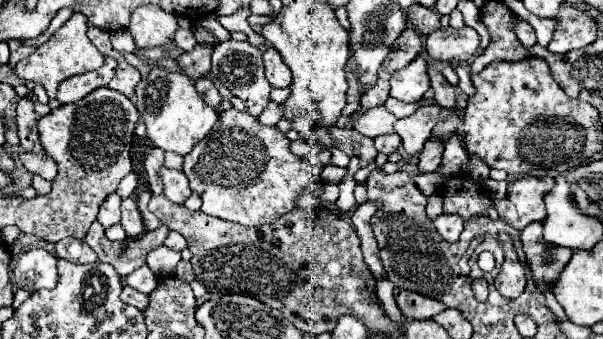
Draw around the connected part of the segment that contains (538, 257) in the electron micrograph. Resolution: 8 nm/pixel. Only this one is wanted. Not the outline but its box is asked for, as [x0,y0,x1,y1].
[520,222,574,290]

